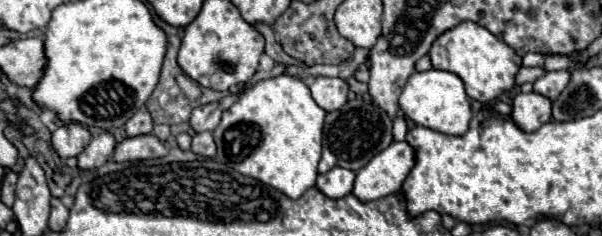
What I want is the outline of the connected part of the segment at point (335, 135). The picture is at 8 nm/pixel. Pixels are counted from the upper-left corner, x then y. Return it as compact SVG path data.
M351 100L341 110L327 112L323 128L323 156L319 162L319 174L329 172L335 166L347 170L361 170L375 154L391 144L391 118L373 102Z

